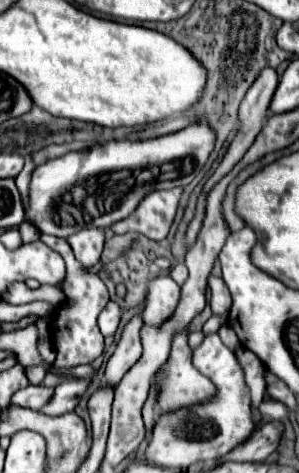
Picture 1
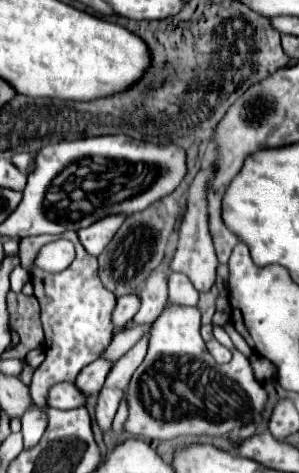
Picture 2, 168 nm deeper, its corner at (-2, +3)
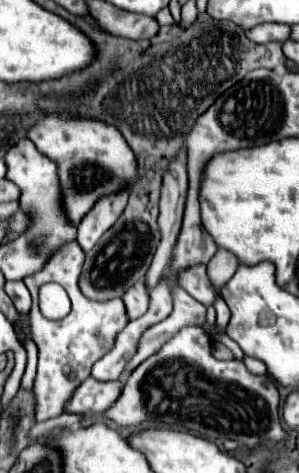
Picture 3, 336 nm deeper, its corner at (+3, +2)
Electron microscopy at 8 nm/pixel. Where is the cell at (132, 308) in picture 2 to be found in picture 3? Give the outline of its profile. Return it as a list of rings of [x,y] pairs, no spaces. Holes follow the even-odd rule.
[[[137,282],[135,286],[131,286],[125,294],[123,294],[123,304],[127,310],[127,318],[135,320],[139,316],[143,316],[147,312],[149,306],[149,292],[145,288],[145,282]]]

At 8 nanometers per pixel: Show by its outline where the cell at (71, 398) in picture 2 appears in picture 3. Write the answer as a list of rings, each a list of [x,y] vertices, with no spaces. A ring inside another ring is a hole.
[[[87,378],[77,386],[69,402],[65,404],[65,412],[73,414],[101,414],[115,402],[115,398],[121,394],[119,382],[95,382],[95,378]]]

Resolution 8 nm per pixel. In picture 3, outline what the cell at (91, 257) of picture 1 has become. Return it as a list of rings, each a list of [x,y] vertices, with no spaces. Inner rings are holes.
[[[125,190],[123,194],[115,194],[115,198],[103,198],[103,202],[97,202],[91,214],[87,214],[83,222],[79,222],[77,242],[85,252],[89,252],[99,242],[99,238],[119,220],[127,206],[127,196],[129,190]]]

